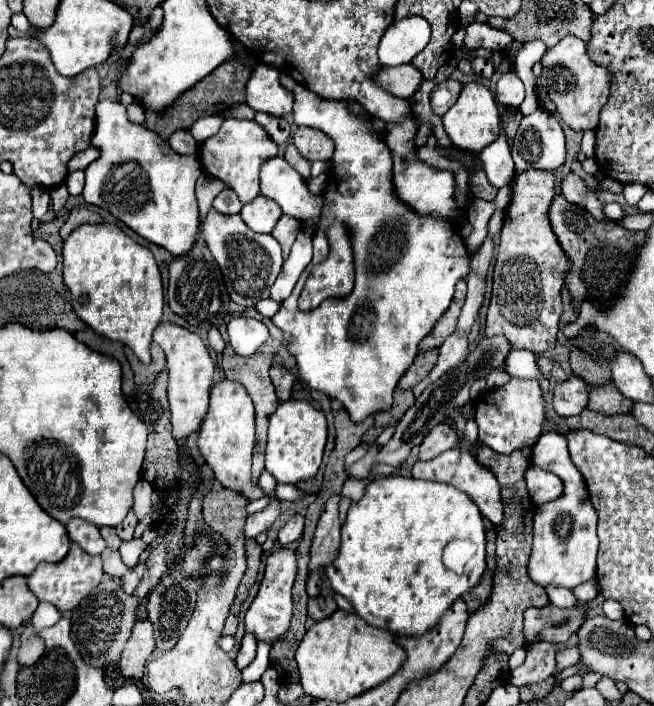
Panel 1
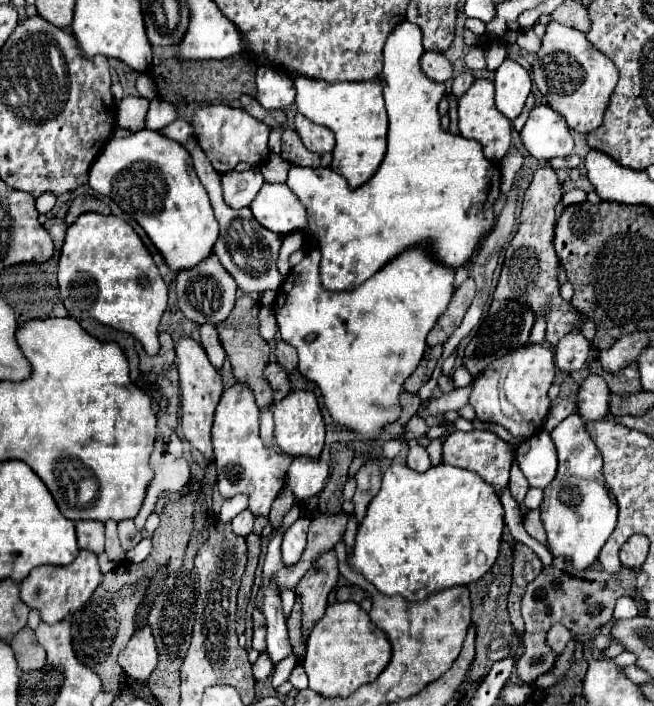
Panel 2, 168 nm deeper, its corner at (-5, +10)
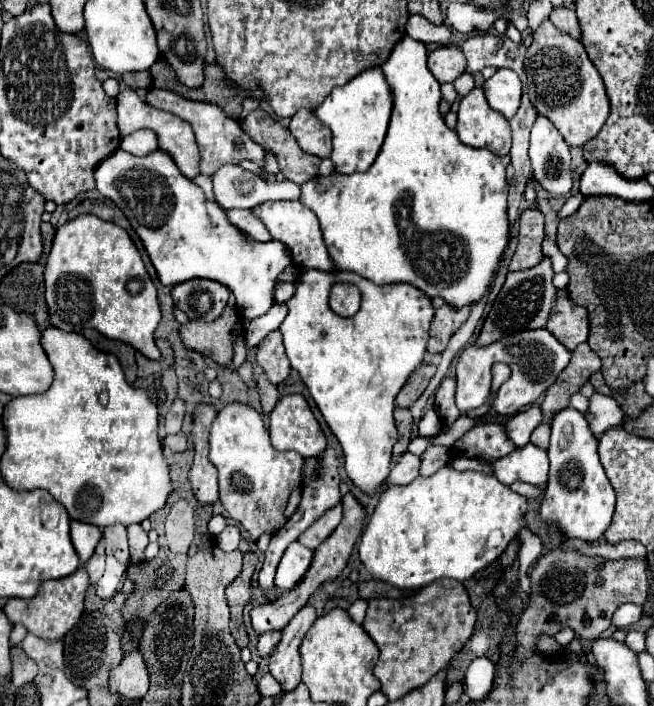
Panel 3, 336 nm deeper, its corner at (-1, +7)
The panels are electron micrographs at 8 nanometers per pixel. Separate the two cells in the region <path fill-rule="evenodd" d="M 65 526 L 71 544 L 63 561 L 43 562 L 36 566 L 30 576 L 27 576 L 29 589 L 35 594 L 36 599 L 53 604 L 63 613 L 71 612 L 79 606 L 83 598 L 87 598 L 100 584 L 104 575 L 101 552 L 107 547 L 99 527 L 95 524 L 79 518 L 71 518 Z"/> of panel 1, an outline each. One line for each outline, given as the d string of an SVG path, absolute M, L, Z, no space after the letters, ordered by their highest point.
M71 518L65 524L71 542L76 542L81 550L90 555L101 555L107 547L99 527L79 518Z
M71 542L69 552L63 561L56 563L43 562L36 566L34 572L28 577L30 591L35 594L36 599L42 602L49 602L63 613L71 612L79 606L83 598L100 584L103 572L103 558L101 555L90 555L81 550L76 542Z

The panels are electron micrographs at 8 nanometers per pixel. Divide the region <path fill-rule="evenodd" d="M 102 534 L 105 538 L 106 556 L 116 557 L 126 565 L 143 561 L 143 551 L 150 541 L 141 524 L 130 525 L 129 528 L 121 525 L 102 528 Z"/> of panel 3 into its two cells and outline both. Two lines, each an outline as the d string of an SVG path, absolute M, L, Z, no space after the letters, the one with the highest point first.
M141 524L130 525L130 527L127 528L127 532L131 563L138 564L143 561L143 551L145 547L147 547L147 544L150 543L150 541L148 541L148 533L143 530Z
M121 525L102 528L105 538L106 556L116 557L121 563L131 564L127 528Z

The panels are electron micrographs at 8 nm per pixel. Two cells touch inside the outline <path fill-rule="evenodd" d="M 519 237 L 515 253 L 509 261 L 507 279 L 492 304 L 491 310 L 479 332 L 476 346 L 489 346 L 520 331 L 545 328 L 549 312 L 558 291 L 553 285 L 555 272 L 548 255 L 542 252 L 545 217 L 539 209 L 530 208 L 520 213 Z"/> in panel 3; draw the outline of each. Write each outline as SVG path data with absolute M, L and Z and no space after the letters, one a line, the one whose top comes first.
M530 208L520 213L519 237L515 253L509 261L509 272L531 269L543 258L543 240L546 237L544 230L545 217L539 209Z
M544 255L538 265L531 269L507 273L507 279L492 304L474 345L489 346L520 331L545 328L558 291L553 285L554 275L553 264L548 255Z

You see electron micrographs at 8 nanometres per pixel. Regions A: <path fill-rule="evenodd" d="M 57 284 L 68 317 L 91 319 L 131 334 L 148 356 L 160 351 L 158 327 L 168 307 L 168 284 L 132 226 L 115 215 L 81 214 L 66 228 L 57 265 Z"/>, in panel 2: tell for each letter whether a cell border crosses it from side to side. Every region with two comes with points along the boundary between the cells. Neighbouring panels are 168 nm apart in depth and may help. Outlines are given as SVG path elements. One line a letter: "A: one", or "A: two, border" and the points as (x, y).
A: one

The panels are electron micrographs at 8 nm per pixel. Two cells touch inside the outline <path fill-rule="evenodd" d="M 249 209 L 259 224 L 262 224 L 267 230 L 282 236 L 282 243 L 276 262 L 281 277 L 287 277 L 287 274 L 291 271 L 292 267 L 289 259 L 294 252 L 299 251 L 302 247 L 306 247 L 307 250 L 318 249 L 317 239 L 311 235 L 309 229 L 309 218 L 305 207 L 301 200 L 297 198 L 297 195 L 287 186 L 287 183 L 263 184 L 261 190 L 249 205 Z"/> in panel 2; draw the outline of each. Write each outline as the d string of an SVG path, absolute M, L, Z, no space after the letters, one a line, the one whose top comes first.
M287 183L263 184L249 209L255 220L267 230L282 237L293 232L302 233L304 247L307 250L318 249L317 239L309 229L305 207Z
M293 232L287 236L282 237L282 243L277 259L277 266L281 277L287 277L291 271L291 263L289 259L294 252L299 251L304 247L304 235L299 232Z

